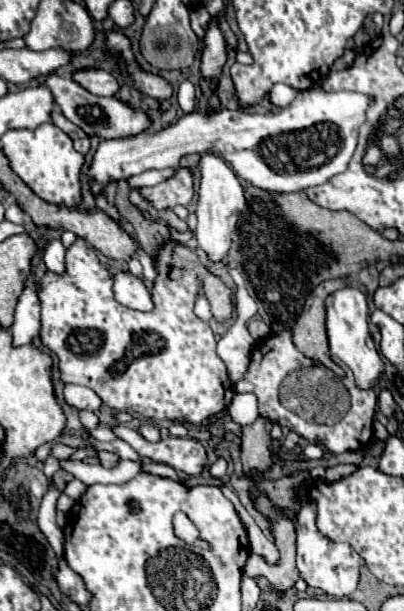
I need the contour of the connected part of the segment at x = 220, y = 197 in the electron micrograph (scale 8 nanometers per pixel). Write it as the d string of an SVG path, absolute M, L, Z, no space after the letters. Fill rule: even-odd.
M207 152L201 162L201 186L199 186L199 200L197 200L197 228L195 238L199 246L207 252L209 262L223 262L229 254L231 240L237 233L237 222L241 213L247 208L244 189L235 172L215 154Z

